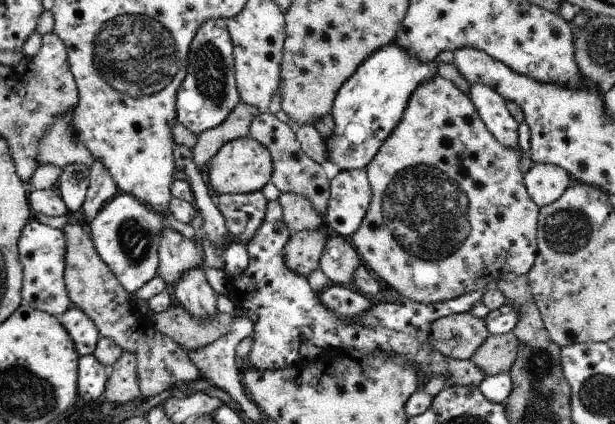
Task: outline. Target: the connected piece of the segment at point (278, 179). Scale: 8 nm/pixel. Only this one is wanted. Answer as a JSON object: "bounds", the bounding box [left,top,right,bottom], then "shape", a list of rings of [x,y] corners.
{"bounds":[249,113,331,216],"shape":[[[260,113],[253,118],[249,136],[253,137],[260,144],[265,145],[272,153],[273,157],[273,176],[271,181],[283,192],[295,192],[308,197],[311,203],[321,214],[325,216],[325,210],[330,198],[331,180],[328,179],[322,166],[315,163],[303,150],[297,134],[292,132],[292,128],[286,123],[280,121],[272,113]]]}

